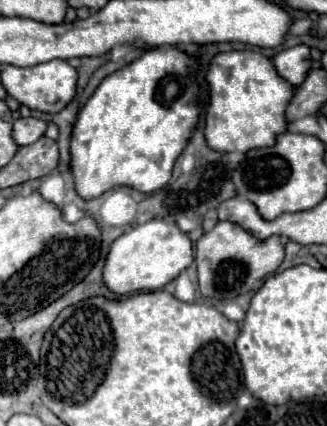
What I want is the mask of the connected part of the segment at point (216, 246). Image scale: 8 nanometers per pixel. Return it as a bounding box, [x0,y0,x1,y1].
[196,222,284,300]

